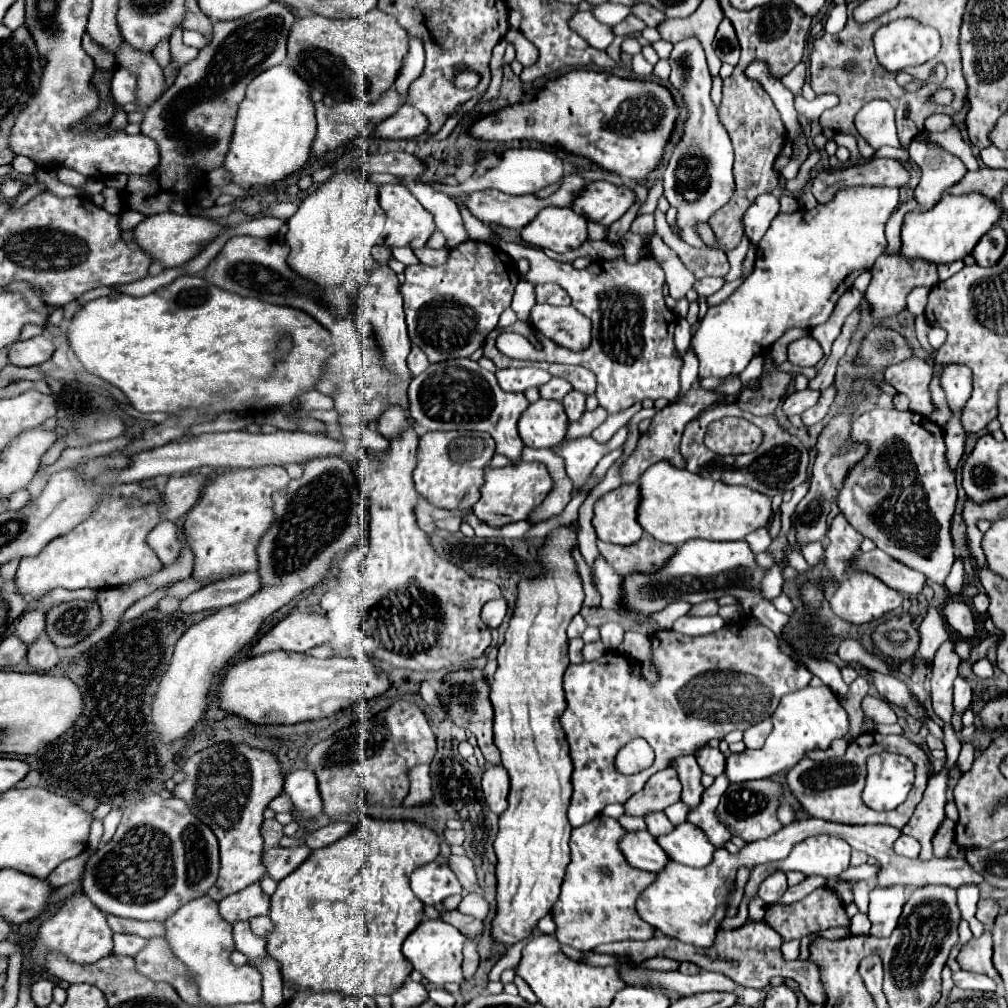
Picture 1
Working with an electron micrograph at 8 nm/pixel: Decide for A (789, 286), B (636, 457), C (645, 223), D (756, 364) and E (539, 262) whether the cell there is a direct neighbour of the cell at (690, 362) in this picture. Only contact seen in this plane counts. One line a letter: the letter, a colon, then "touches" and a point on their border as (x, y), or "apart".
A: touches (698, 361)
B: touches (686, 393)
C: apart
D: apart
E: touches (679, 378)

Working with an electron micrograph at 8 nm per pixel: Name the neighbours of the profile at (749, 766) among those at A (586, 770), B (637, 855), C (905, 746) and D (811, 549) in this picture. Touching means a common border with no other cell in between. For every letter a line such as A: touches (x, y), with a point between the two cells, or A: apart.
A: touches (787, 694)
B: apart
C: touches (795, 764)
D: apart

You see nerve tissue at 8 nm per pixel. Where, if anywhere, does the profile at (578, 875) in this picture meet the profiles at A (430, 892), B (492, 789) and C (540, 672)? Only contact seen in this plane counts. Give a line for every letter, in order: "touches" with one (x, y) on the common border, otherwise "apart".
A: apart
B: apart
C: touches (565, 871)

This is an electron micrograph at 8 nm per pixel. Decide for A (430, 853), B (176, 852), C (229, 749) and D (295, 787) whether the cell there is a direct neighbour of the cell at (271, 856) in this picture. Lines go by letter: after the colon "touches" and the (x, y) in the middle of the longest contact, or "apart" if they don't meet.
A: touches (297, 868)
B: apart
C: touches (263, 862)
D: apart

